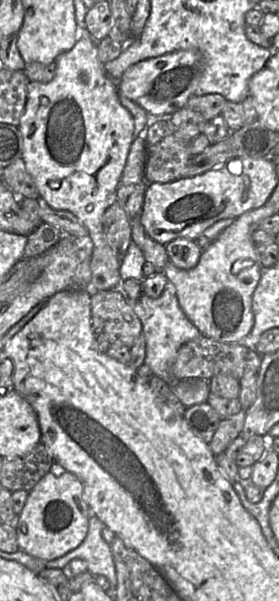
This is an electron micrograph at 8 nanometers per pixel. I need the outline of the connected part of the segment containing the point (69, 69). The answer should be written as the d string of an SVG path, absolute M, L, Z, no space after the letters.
M88 29L82 31L82 38L73 48L58 56L55 76L50 82L29 82L25 109L18 126L23 138L22 158L40 197L53 209L73 213L86 227L94 244L89 282L92 292L114 290L121 280L119 262L104 235L104 214L115 200L115 192L120 186L134 140L133 116L121 104L117 81L106 73L104 64L98 58L97 44Z

